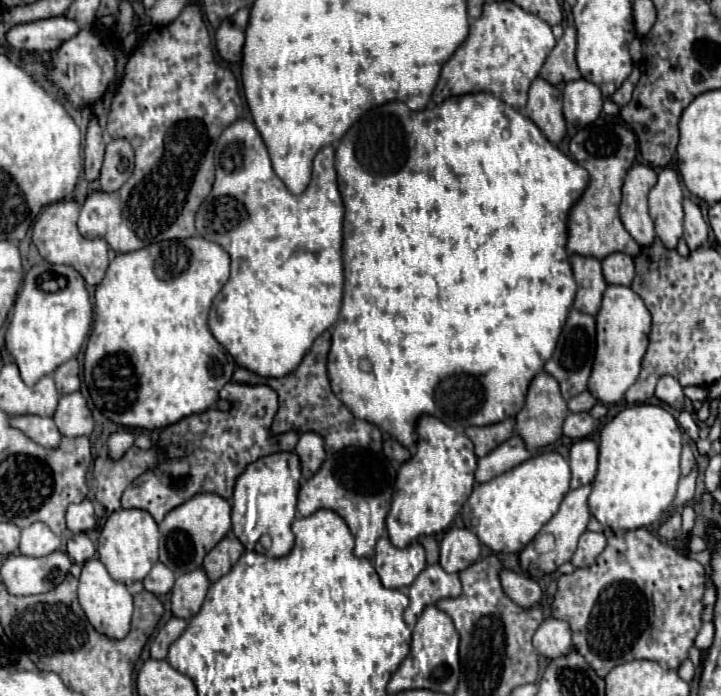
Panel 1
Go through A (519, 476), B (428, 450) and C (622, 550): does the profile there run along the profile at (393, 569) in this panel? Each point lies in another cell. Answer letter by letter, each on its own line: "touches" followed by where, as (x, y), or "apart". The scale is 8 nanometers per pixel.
A: apart
B: touches (395, 545)
C: apart

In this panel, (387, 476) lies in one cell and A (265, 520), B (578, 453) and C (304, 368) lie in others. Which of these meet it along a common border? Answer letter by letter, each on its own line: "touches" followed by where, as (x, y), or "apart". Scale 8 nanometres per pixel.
A: touches (297, 497)
B: apart
C: touches (356, 446)

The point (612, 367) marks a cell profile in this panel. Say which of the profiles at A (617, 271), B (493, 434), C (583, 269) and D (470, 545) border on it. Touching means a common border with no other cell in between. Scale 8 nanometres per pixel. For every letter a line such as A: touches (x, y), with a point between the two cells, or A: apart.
A: touches (619, 284)
B: apart
C: touches (601, 300)
D: apart

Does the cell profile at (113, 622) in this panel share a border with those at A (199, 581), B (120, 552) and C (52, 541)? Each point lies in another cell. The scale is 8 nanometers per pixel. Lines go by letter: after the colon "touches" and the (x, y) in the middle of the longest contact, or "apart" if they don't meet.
A: apart
B: touches (109, 573)
C: apart

